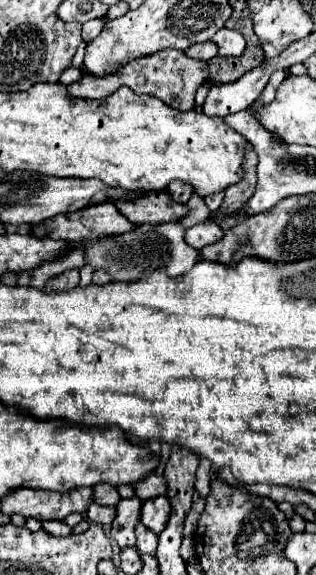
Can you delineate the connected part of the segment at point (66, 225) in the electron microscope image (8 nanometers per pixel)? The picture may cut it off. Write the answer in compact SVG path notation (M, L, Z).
M97 203L91 207L83 207L75 213L55 215L55 219L31 227L29 235L81 241L81 239L121 235L129 229L135 229L135 225L127 217L123 217L113 203Z

